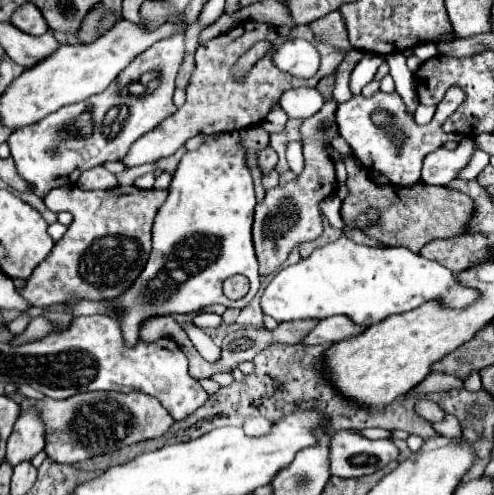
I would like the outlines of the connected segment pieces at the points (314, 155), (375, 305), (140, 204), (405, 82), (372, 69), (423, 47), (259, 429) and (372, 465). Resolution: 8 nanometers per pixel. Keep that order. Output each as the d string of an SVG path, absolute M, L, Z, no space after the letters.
M334 98L328 100L314 116L302 122L300 144L304 152L304 170L298 174L298 178L294 182L278 184L276 188L266 190L266 198L260 204L256 204L252 242L254 242L254 252L260 264L260 276L276 272L286 262L294 246L316 240L324 230L324 224L322 224L324 214L320 210L320 202L338 190L334 162L328 156L328 146L338 136L336 104L338 102Z
M342 236L336 242L330 242L318 250L314 250L308 258L302 258L298 264L286 266L284 270L280 270L274 280L266 286L260 304L262 304L262 312L272 316L278 322L286 322L286 320L324 320L336 314L348 316L352 318L352 322L356 326L372 326L392 314L404 314L410 312L414 308L418 308L420 304L434 300L434 298L442 298L446 304L460 308L466 306L468 302L476 300L476 292L474 298L464 300L464 288L460 288L454 280L454 274L440 266L434 260L426 260L420 254L410 252L408 248L370 248L364 244L354 244L350 238Z
M78 186L70 188L56 188L46 198L44 204L54 212L70 212L74 216L72 224L68 226L68 232L62 236L62 240L56 242L48 258L32 272L28 278L26 288L18 290L26 300L32 302L32 306L48 306L48 304L60 304L70 300L116 300L116 296L122 296L134 282L136 276L144 270L144 264L152 252L152 220L166 200L168 190L140 190L136 186L116 186L112 190L80 190Z
M402 53L386 56L385 61L389 66L389 73L393 77L396 92L400 94L409 114L414 114L418 101L414 88L414 74L408 69L406 58Z
M366 54L366 56L362 58L362 62L354 68L352 80L350 80L350 88L352 88L354 94L360 94L360 90L374 80L376 70L378 70L378 66L380 66L382 62L384 62L382 56L368 56L368 54Z
M418 44L418 46L414 48L414 54L424 62L424 60L434 58L434 56L438 54L438 48L436 48L436 44Z
M248 418L248 420L244 420L242 428L244 428L244 432L248 436L262 436L272 428L272 424L268 420L264 420L264 418Z
M338 430L330 440L330 474L338 478L360 478L398 458L390 440L368 440L354 430Z

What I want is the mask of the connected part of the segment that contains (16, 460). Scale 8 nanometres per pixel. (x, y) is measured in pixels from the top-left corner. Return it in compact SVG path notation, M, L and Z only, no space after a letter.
M36 408L24 410L8 438L6 462L16 466L24 460L32 460L44 448L44 434L44 422L40 420Z

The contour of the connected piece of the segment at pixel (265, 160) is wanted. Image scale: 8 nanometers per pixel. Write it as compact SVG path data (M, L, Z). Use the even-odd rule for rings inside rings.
M264 148L264 150L258 152L258 164L260 164L260 168L262 168L264 174L268 174L270 170L274 170L276 162L278 162L278 154L272 148Z

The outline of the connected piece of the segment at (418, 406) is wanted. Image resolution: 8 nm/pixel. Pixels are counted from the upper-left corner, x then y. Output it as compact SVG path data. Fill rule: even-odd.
M428 398L418 400L414 404L414 410L416 410L416 414L420 414L426 420L442 420L442 416L444 416L444 410L436 402L432 402Z

